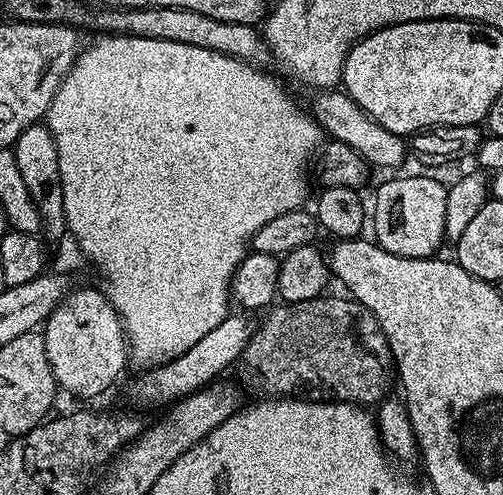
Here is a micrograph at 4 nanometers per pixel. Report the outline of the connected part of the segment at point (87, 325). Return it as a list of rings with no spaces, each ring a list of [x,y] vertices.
[[[98,288],[68,292],[41,329],[56,386],[75,397],[99,397],[129,365],[129,342],[117,311]]]

